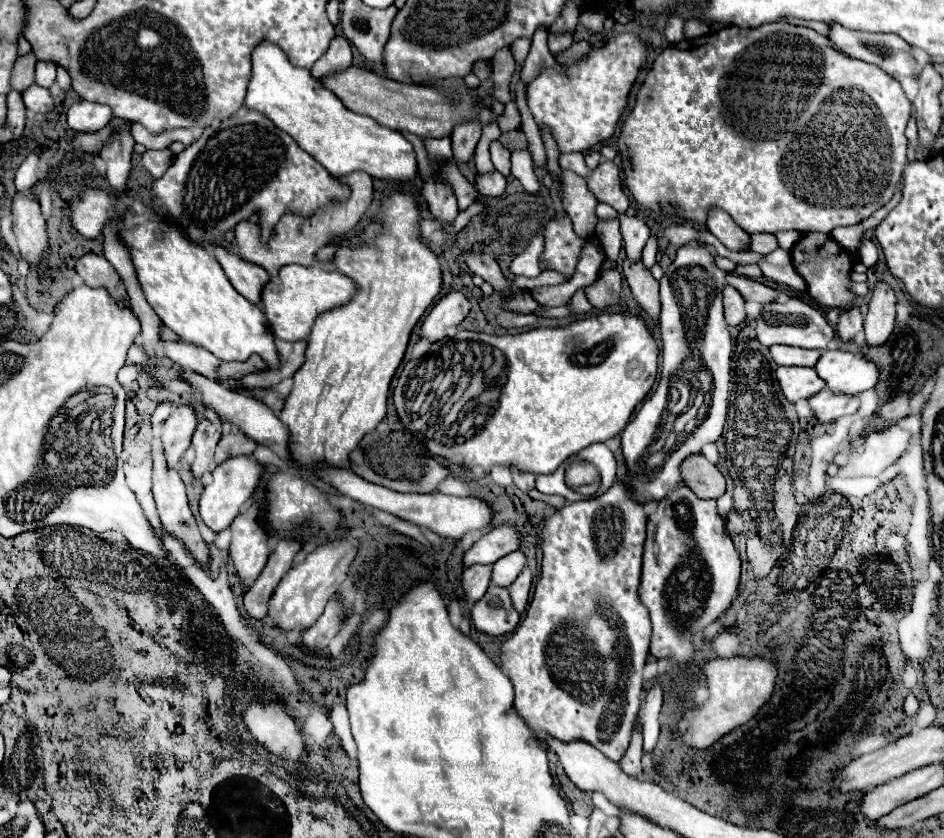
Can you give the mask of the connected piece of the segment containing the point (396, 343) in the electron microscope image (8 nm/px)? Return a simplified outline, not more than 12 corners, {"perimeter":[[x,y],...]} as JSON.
{"perimeter":[[412,195],[332,263],[280,413],[292,459],[348,469],[442,289]]}

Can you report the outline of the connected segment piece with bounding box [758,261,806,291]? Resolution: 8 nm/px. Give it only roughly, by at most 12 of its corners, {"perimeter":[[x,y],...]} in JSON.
{"perimeter":[[758,261],[766,279],[796,291],[806,289],[804,277],[792,265]]}

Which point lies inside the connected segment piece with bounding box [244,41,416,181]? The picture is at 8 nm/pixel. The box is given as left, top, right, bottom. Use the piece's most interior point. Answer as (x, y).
(289, 96)

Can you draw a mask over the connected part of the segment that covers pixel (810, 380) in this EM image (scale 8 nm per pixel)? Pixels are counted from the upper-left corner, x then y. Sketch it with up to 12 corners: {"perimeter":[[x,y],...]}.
{"perimeter":[[778,367],[786,399],[810,399],[826,387],[808,367]]}

